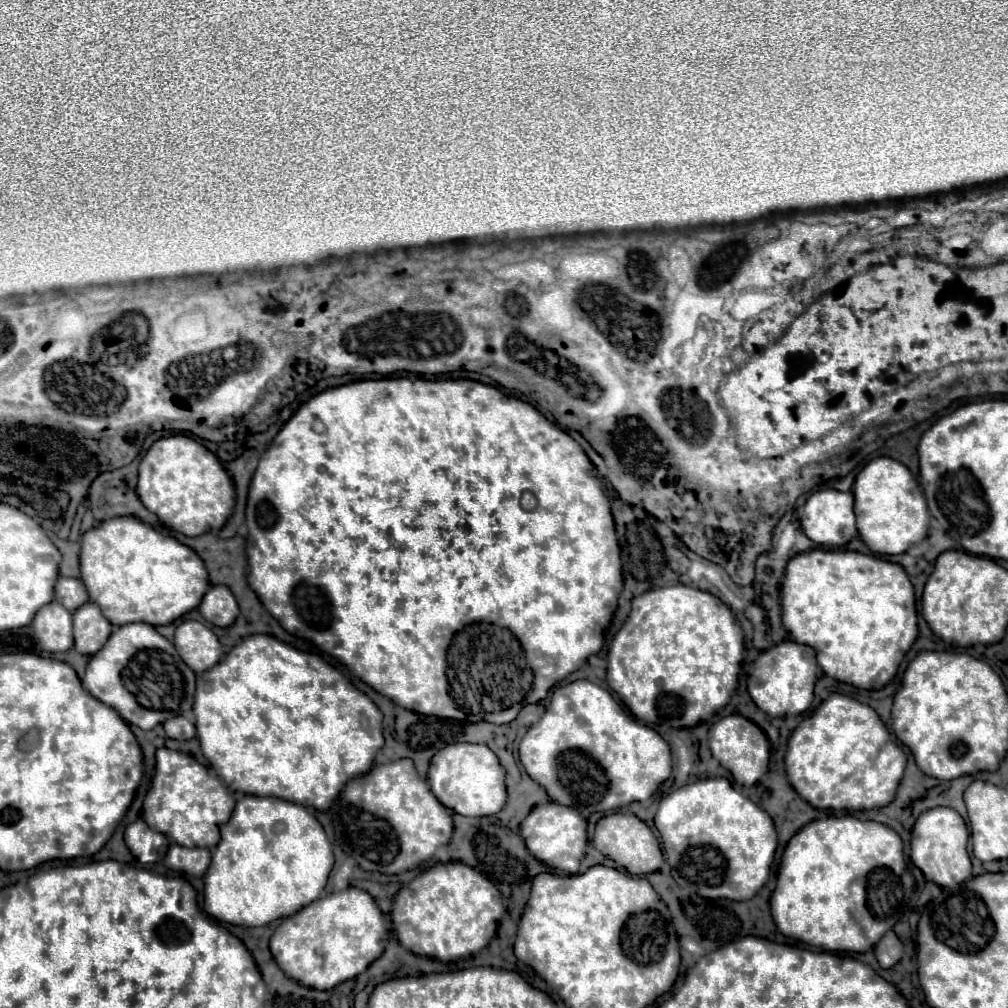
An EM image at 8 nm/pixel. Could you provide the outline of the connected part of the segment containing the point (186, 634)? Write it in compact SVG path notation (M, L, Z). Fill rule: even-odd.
M186 620L176 628L174 644L180 652L180 658L196 674L206 672L208 668L218 664L224 654L216 634L196 620Z

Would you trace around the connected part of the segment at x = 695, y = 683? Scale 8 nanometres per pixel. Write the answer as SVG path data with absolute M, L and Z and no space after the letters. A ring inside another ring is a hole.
M674 584L632 600L632 612L608 650L606 680L638 720L692 728L730 702L742 654L744 634L732 610L710 592Z

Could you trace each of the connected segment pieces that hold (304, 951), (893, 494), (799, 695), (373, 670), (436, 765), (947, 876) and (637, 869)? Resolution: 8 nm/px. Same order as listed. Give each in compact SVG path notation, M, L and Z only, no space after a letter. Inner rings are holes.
M349 886L344 892L328 894L308 906L304 906L296 916L288 916L282 920L282 924L276 928L276 932L270 938L270 952L274 960L278 960L278 966L284 970L286 976L292 980L316 988L316 990L332 990L338 984L362 974L384 950L382 936L386 932L382 912L374 898L360 888Z
M886 456L874 458L856 476L854 494L854 514L860 538L876 554L904 554L910 546L922 542L928 534L928 504L920 484L914 480L912 472ZM882 460L882 462L874 462Z
M786 640L764 650L758 656L758 660L754 662L748 692L756 702L756 706L768 716L786 716L786 714L798 716L806 712L814 700L816 678L818 678L816 652L806 644Z
M380 378L320 392L300 405L298 412L284 424L270 448L262 454L252 476L245 515L248 528L246 555L250 566L248 584L280 626L338 658L354 676L394 700L398 706L444 719L508 724L504 720L516 716L516 706L534 704L546 698L552 684L578 670L590 654L600 652L604 646L604 630L611 623L622 592L620 546L610 514L610 502L596 476L596 466L588 460L576 440L544 418L534 406L474 380ZM524 490L530 490L538 500L538 506L530 512L520 508ZM536 662L556 662L556 668L546 676L542 666L540 672L530 668Z
M450 744L442 748L430 764L428 782L434 796L454 812L462 816L492 816L506 804L504 768L496 754L484 744Z
M932 808L920 814L912 828L912 862L924 872L924 876L942 888L958 888L972 876L972 862L966 850L968 828L964 818L952 808Z
M610 814L604 816L598 824L596 824L596 832L594 832L594 846L596 850L600 850L604 856L612 858L616 864L624 866L630 874L636 876L644 876L650 872L660 870L664 856L660 850L660 842L658 838L652 834L652 830L634 814Z

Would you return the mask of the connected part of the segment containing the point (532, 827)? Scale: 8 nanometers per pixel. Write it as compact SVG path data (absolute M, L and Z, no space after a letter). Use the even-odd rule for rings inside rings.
M554 802L536 806L520 824L520 834L526 842L526 848L540 862L564 870L568 874L578 872L580 858L584 856L588 844L588 836L586 836L586 820L574 808L564 808L562 804L554 804Z

